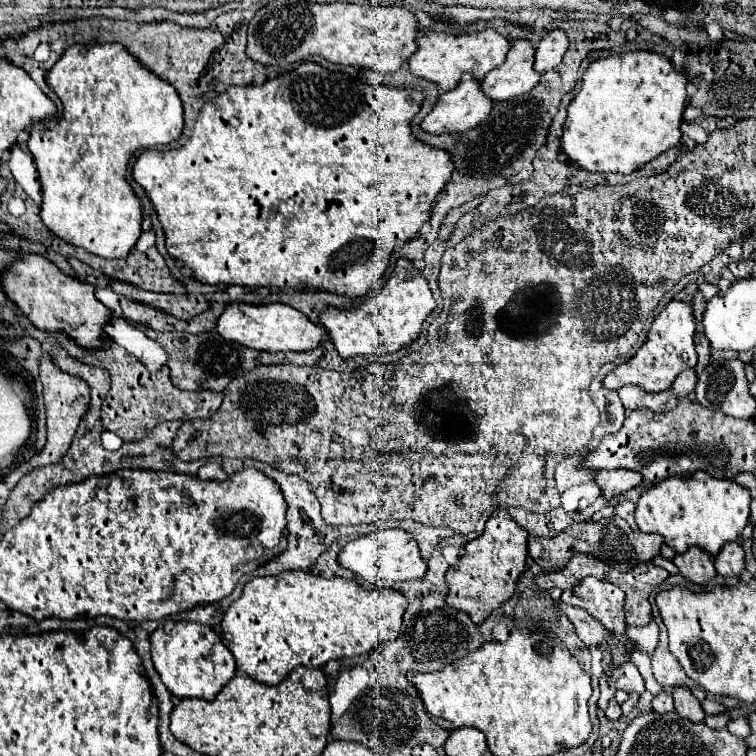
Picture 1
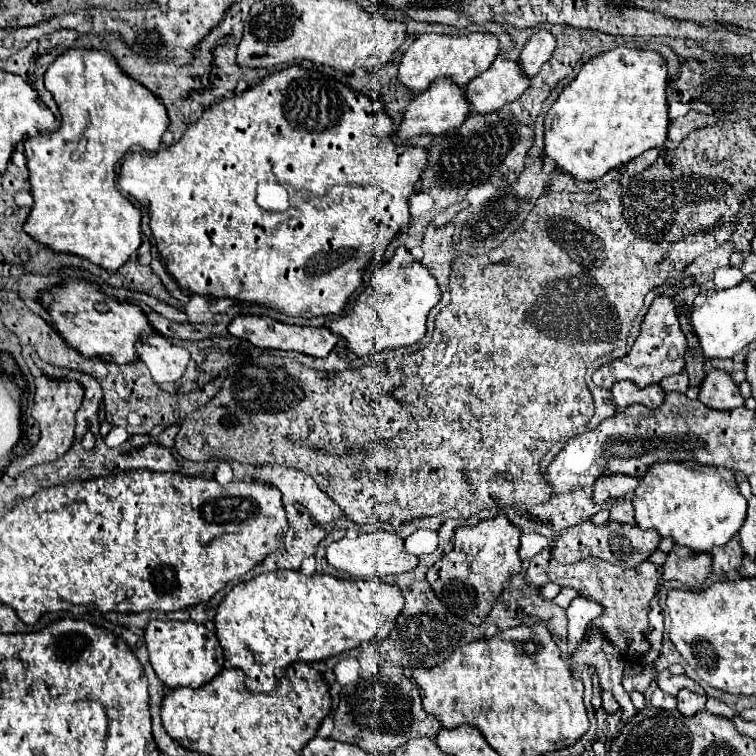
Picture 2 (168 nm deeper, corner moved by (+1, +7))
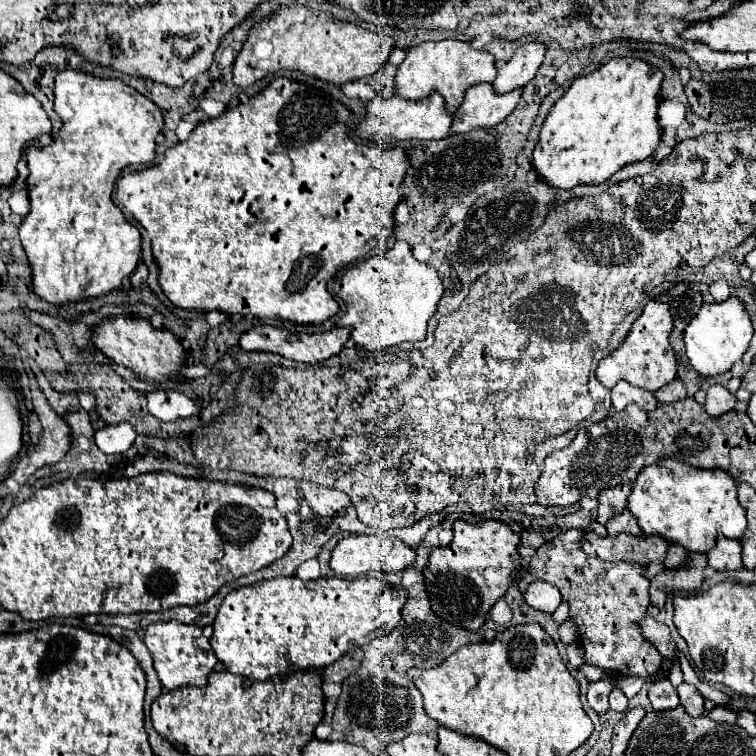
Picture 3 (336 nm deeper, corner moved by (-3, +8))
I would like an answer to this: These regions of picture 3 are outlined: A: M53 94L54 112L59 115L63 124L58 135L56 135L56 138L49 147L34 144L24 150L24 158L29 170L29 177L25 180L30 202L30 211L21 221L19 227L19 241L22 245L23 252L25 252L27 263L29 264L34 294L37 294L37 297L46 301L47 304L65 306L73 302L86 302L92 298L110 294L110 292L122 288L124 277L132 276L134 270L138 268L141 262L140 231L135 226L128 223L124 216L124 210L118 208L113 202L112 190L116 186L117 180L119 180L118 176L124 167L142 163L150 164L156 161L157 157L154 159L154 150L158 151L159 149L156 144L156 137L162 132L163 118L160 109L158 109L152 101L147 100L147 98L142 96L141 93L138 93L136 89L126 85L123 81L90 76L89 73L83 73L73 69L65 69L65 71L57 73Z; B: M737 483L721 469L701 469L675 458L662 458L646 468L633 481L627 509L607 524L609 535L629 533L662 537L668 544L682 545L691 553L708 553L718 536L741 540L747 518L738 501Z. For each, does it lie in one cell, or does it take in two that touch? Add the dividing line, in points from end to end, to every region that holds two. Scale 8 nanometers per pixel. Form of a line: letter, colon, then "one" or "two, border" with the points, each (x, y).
A: one
B: two, border (627, 507), (627, 510), (637, 520), (637, 524), (643, 534)

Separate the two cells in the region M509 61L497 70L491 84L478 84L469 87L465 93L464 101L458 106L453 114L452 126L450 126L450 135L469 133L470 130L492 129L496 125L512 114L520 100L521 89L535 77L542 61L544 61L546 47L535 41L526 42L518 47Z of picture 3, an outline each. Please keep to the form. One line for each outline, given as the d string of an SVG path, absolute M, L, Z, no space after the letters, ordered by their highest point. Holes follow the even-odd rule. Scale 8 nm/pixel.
M535 41L526 42L518 47L509 61L497 70L492 87L498 95L521 90L535 77L542 61L544 61L546 47Z
M492 84L469 87L464 101L453 114L450 135L469 133L470 130L492 129L512 114L522 91L515 90L504 95L494 93Z

